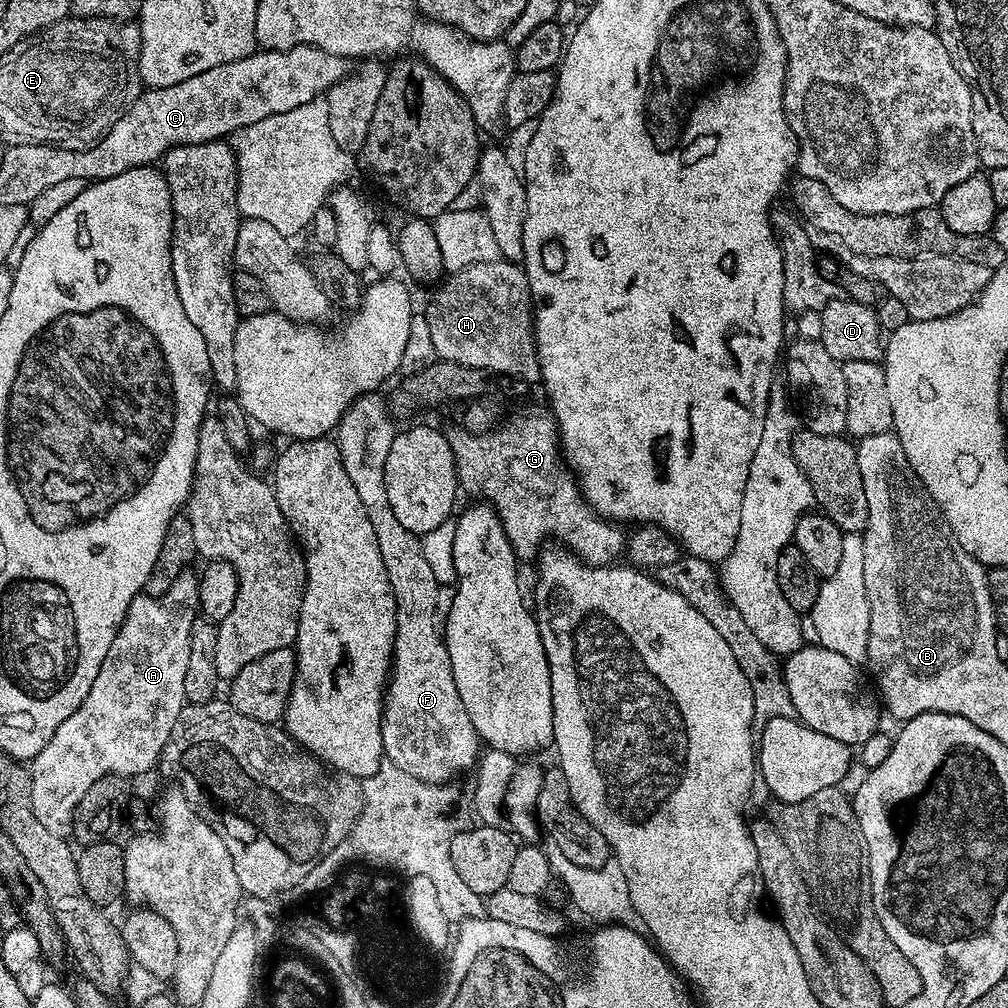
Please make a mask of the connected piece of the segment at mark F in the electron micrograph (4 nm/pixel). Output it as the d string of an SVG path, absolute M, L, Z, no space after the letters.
M369 394L360 396L357 400L352 401L352 405L344 411L344 416L340 419L340 423L334 429L334 443L340 452L342 458L342 466L346 466L346 474L350 478L350 482L354 482L354 491L358 493L358 499L362 501L362 506L366 506L366 518L370 518L370 526L374 526L374 538L378 538L378 550L382 554L382 562L386 562L386 574L390 578L390 586L394 590L394 598L396 599L396 633L394 634L394 646L392 647L392 667L386 685L386 695L384 698L384 713L382 714L382 746L384 747L384 756L387 763L398 766L398 770L406 770L406 774L410 774L419 780L425 780L431 784L443 784L456 778L459 772L464 772L473 767L477 763L478 757L482 752L482 741L480 735L474 730L474 722L470 722L470 714L466 714L466 706L462 706L462 698L458 698L458 686L454 686L454 670L450 670L450 654L446 650L442 639L441 629L438 627L438 616L436 620L436 591L438 585L434 578L434 573L430 571L430 566L426 562L426 558L422 555L422 546L420 545L420 536L414 532L408 532L406 526L402 526L402 522L398 522L394 510L390 510L390 498L386 498L386 482L384 481L384 471L386 470L386 454L390 454L390 446L394 442L398 431L397 425L392 425L393 419L390 417L389 407L386 400L380 397L380 394Z

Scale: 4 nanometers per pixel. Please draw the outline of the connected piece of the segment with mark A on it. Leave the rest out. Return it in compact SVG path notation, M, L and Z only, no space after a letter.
M186 570L163 596L157 598L141 594L130 602L130 610L126 610L126 618L120 624L114 642L110 642L110 650L106 650L102 670L98 670L98 678L94 678L90 694L86 694L82 706L74 710L74 714L70 714L58 730L54 730L54 738L50 738L50 742L46 742L46 746L42 746L40 753L31 760L30 798L34 798L34 814L46 830L65 838L71 837L72 816L76 813L78 802L82 802L82 794L86 794L98 778L137 778L155 764L157 767L170 738L170 730L174 730L174 722L178 722L178 714L182 714L186 703L186 665L190 659L190 630L198 619L199 585L197 573Z

